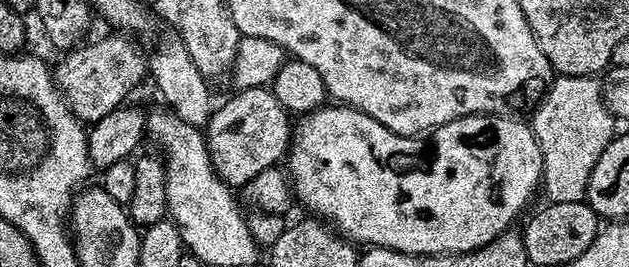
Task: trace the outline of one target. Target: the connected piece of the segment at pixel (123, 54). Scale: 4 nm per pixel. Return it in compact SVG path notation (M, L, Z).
M110 32L107 38L98 38L95 42L87 41L63 53L59 57L62 59L56 64L53 63L52 73L57 86L78 86L78 91L75 92L74 98L72 97L72 109L83 124L98 122L104 116L108 116L108 112L118 109L127 101L126 94L141 84L142 77L147 77L147 55L142 55L137 44L129 42L126 38L129 37Z

